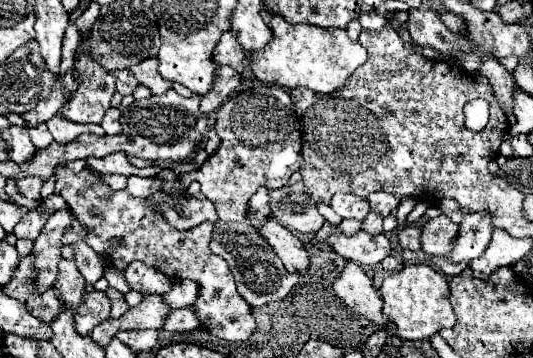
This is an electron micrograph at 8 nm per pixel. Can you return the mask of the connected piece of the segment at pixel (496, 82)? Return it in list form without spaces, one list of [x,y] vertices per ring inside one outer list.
[[[485,56],[485,62],[479,66],[479,74],[489,80],[489,84],[493,88],[493,92],[495,92],[495,98],[501,104],[503,112],[511,114],[513,92],[517,90],[515,82],[513,82],[513,76],[493,56]]]

